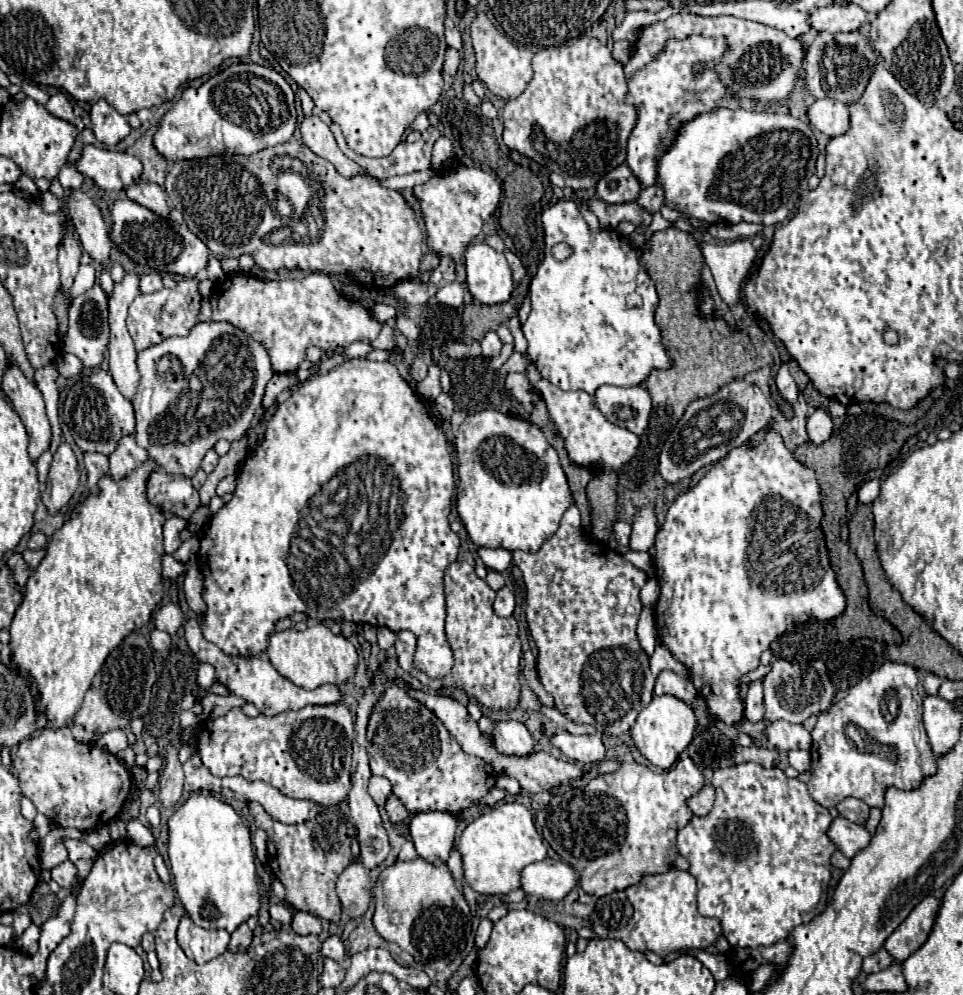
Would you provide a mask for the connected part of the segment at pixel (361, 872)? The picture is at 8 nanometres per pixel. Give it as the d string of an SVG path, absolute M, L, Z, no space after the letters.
M352 862L338 876L336 892L344 912L350 918L362 918L366 914L372 898L372 888L368 888L368 884L370 884L370 876L360 862Z

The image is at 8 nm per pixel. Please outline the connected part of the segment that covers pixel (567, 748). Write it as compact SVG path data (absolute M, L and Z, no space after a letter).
M560 732L552 736L550 742L556 748L560 748L562 754L566 754L572 760L578 760L580 764L596 764L596 762L606 760L606 746L598 734L596 736L590 736L590 734L574 736L568 732Z

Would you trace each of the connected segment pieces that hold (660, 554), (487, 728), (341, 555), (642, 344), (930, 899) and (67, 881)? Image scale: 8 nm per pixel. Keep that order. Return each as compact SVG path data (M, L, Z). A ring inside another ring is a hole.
M766 428L766 436L762 442L758 442L756 446L750 446L750 440L732 448L720 462L716 462L704 478L700 478L700 482L684 492L682 496L676 498L676 502L672 504L672 508L666 514L666 520L662 524L662 528L656 534L656 574L658 574L658 584L660 584L660 598L658 604L654 608L654 616L656 616L656 628L658 628L658 636L662 640L662 644L668 646L668 650L672 652L672 656L682 662L690 676L692 682L696 684L696 688L706 696L706 704L708 704L708 714L714 720L720 720L724 724L736 724L738 720L742 720L742 712L744 712L744 704L740 700L740 678L752 670L756 670L760 666L760 654L770 648L770 644L782 636L786 632L788 626L794 624L802 624L810 618L816 620L832 620L836 616L840 616L846 608L846 596L842 592L842 588L836 582L836 572L830 564L830 556L828 556L828 548L826 548L826 540L822 534L822 526L820 520L824 516L822 510L822 492L820 492L820 484L816 478L816 472L804 464L800 464L794 456L794 452L786 450L782 436L774 430L774 428Z
M488 714L478 722L480 730L494 740L494 746L502 754L532 754L534 740L528 728L520 720L492 720Z
M350 358L340 366L328 370L326 374L312 374L302 382L298 390L290 394L290 398L280 404L270 418L264 440L260 446L242 462L238 472L238 484L232 494L232 500L224 504L218 514L214 514L206 526L206 536L200 542L198 564L204 574L204 600L208 604L208 612L202 616L204 638L214 642L226 654L242 654L242 656L258 656L264 652L268 644L268 636L274 632L274 622L280 618L292 616L294 612L304 612L312 620L346 620L354 624L370 624L374 628L386 626L392 632L410 630L418 638L418 648L414 656L414 666L426 672L430 678L442 678L452 668L452 650L448 646L444 634L444 586L442 576L444 570L456 560L460 550L460 538L450 530L448 514L452 508L454 496L454 466L452 456L448 452L448 442L432 418L428 406L422 402L418 394L410 388L410 384L398 374L396 366L390 362L376 362L368 358Z
M560 200L544 210L542 226L546 256L530 282L532 312L522 326L528 340L526 354L540 374L562 390L584 390L594 394L596 388L604 384L640 386L648 378L648 372L656 368L670 368L672 360L668 360L660 326L654 322L654 310L660 300L656 284L652 284L652 278L640 264L640 256L632 252L628 240L620 238L616 230L590 230L572 200ZM560 242L572 248L572 254L562 262L558 262L550 252L552 246Z
M926 896L884 942L884 948L888 948L888 954L896 962L904 962L928 940L936 922L938 908L940 902L934 896Z
M68 860L58 864L50 872L52 872L52 880L56 880L62 888L70 888L76 882L76 866L72 862L68 862Z

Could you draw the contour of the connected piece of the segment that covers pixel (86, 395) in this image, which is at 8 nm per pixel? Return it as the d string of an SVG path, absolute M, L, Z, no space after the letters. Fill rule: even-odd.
M98 368L90 376L80 376L80 380L72 384L64 400L62 420L68 424L74 442L82 452L110 454L124 434L134 432L134 410L130 400L120 394L110 372L102 368Z

